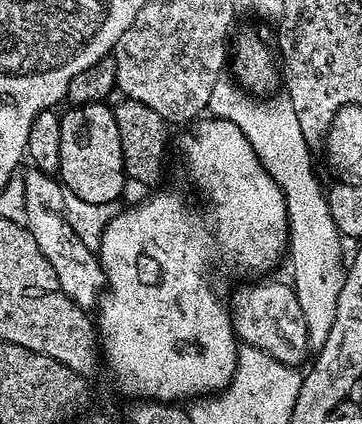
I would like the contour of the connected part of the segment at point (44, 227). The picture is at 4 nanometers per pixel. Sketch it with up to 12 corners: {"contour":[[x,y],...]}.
{"contour":[[23,174],[25,220],[61,290],[89,312],[106,289],[100,257],[71,228],[67,191]]}

